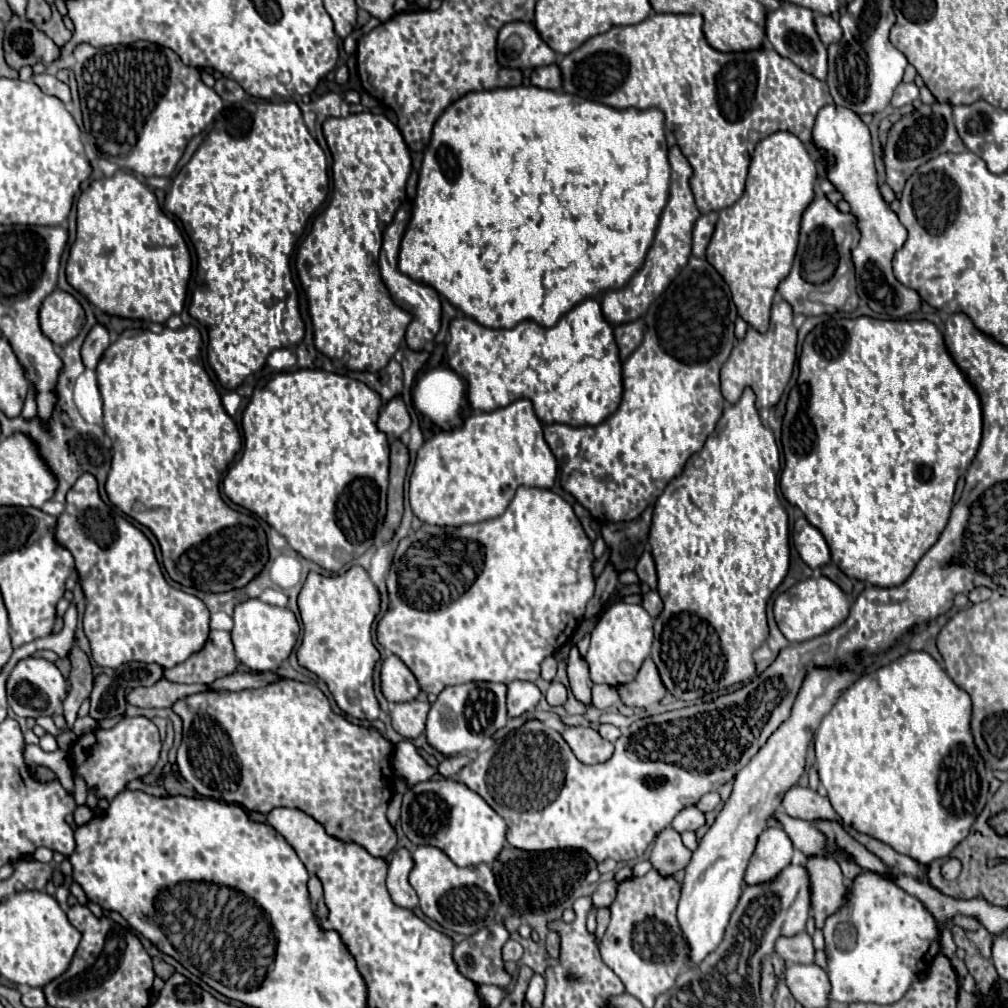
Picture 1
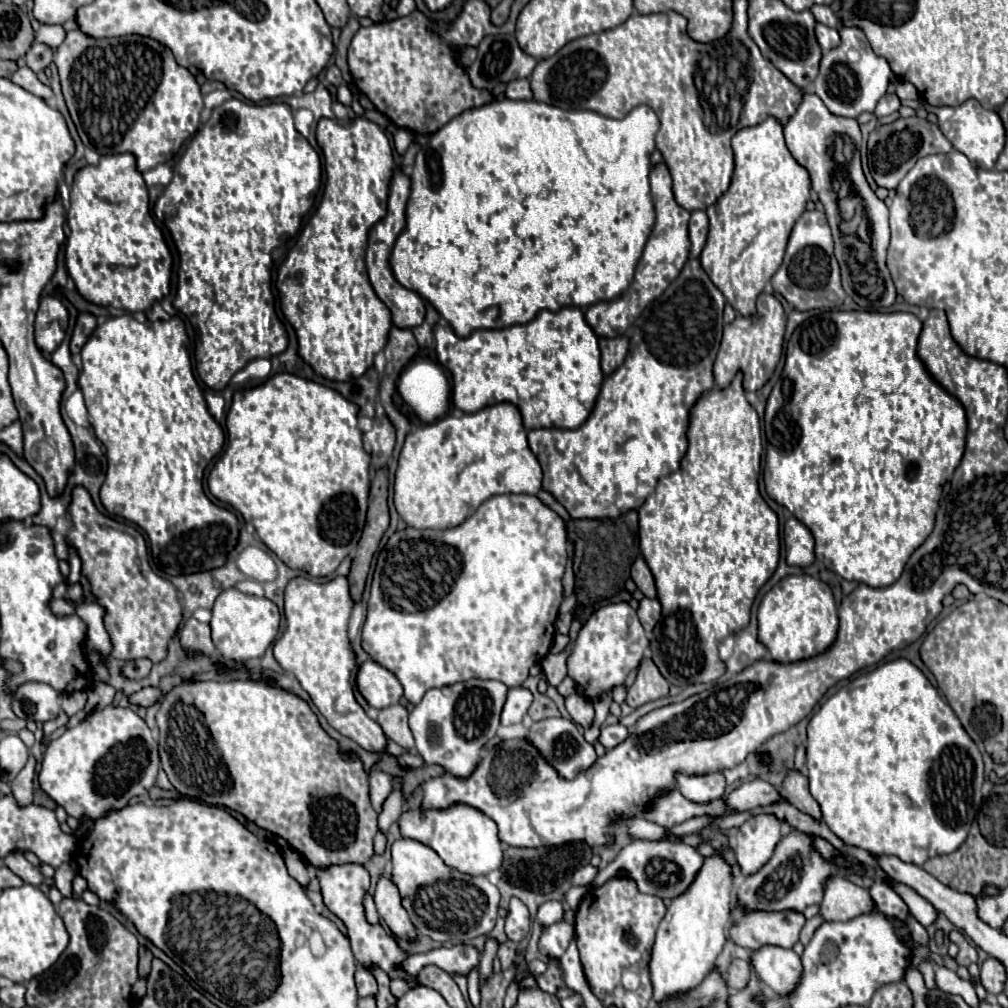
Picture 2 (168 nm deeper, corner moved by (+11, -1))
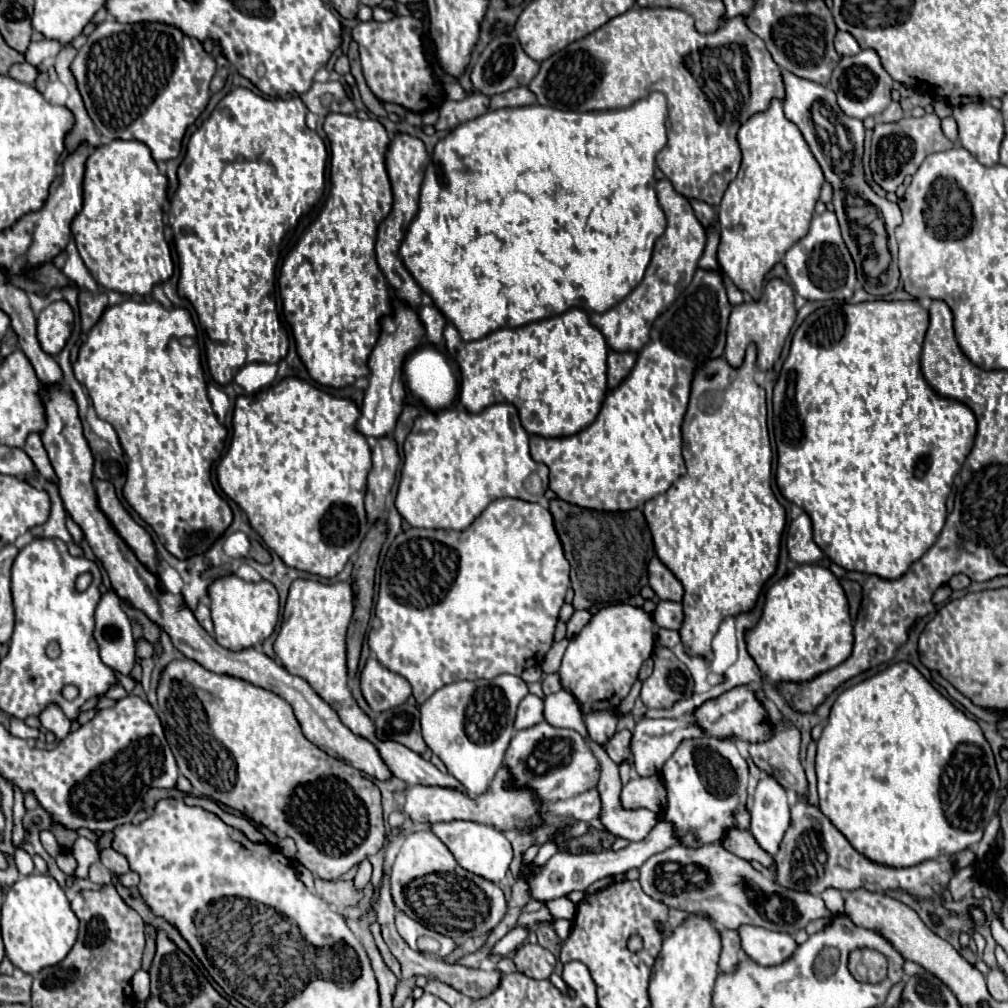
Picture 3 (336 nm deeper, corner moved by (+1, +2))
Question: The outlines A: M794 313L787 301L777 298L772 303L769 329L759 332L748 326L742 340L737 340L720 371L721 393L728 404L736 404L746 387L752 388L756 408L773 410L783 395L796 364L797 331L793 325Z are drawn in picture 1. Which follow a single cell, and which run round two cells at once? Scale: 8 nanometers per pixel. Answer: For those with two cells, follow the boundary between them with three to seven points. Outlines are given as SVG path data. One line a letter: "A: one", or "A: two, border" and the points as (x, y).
A: one

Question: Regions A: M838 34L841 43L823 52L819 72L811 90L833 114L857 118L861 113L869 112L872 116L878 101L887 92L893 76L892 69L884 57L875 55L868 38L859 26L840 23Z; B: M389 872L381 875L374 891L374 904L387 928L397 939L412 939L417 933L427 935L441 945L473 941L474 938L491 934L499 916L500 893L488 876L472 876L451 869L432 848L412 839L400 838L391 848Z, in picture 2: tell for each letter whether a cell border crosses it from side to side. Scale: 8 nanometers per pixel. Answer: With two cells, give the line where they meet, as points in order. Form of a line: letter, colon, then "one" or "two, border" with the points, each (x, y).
A: one
B: two, border (389, 872), (401, 896), (401, 904), (417, 932)

